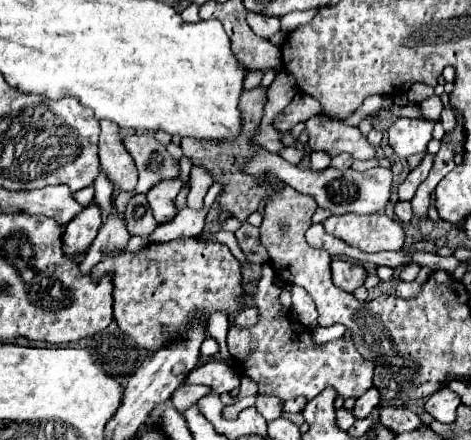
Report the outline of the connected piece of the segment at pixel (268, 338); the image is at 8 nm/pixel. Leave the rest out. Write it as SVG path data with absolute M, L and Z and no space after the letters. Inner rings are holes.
M263 265L263 275L257 283L257 293L253 299L253 307L259 309L259 323L249 329L231 327L227 335L227 345L231 357L241 365L243 375L251 377L259 383L259 393L277 395L281 399L291 399L305 395L313 399L327 387L335 387L341 397L361 397L367 389L373 387L373 369L375 365L361 357L353 347L351 337L343 337L337 341L329 341L325 345L315 345L311 341L311 331L293 323L291 317L281 309L279 293L281 289L271 283L275 277L269 265Z

